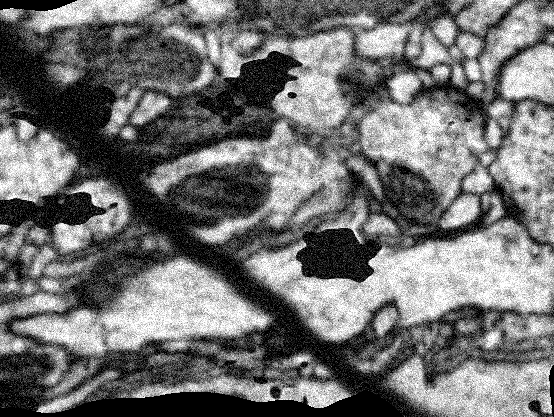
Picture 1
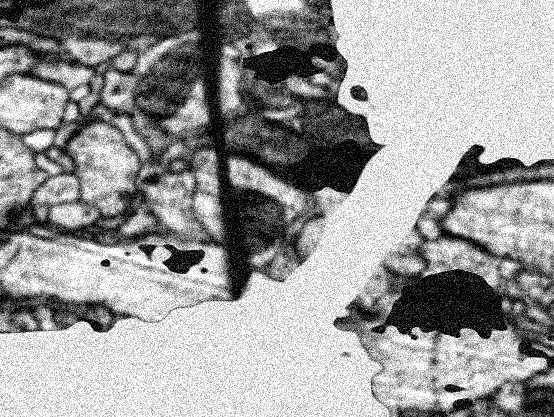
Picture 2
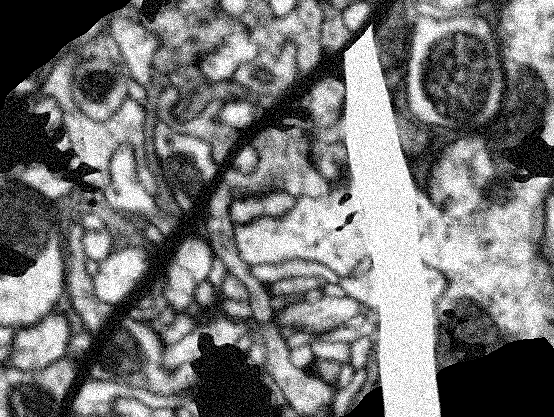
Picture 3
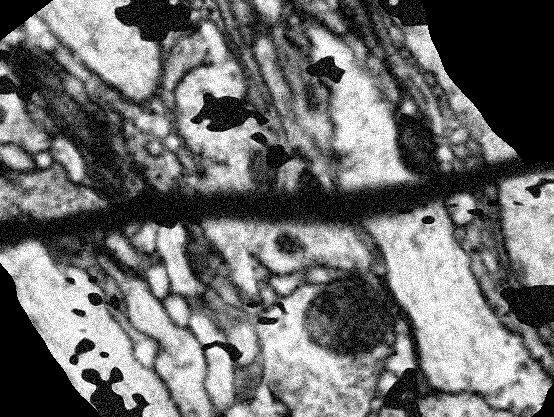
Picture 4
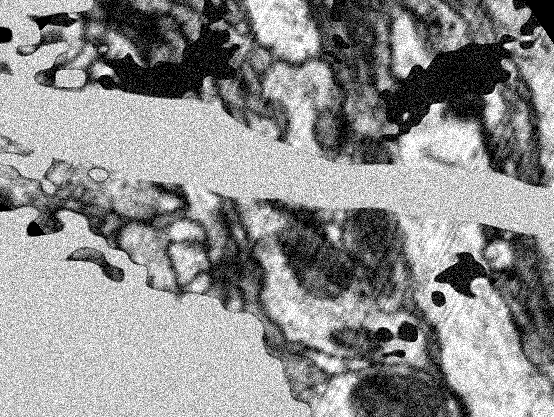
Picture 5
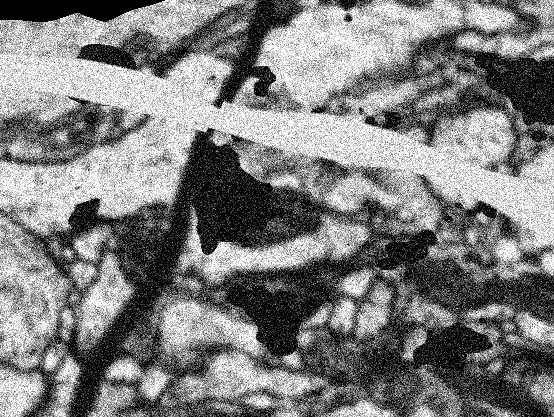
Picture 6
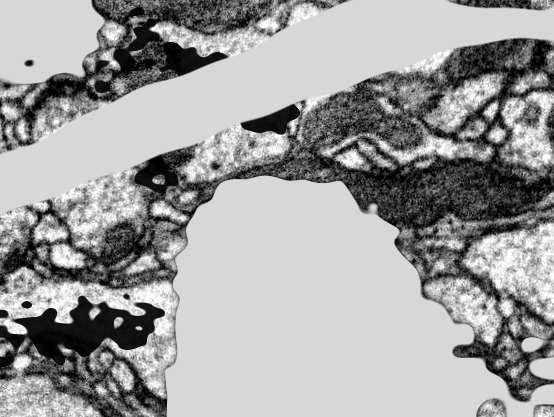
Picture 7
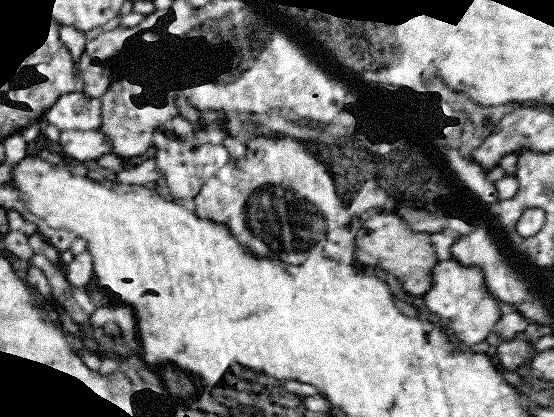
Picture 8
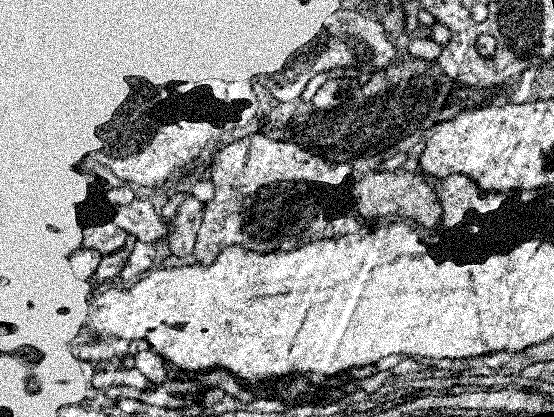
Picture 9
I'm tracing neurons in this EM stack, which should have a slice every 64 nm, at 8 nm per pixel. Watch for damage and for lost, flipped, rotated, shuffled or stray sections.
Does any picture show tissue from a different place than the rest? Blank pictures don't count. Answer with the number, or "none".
3

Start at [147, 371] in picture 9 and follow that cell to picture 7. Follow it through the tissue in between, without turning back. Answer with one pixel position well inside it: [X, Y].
[123, 374]

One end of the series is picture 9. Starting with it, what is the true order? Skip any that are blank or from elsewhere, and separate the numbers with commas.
9, 8, 2, 7, 1, 6, 4, 5

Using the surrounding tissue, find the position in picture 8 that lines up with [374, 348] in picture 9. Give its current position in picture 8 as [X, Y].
[285, 360]

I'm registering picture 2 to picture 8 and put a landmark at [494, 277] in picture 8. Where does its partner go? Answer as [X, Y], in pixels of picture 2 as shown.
[481, 240]

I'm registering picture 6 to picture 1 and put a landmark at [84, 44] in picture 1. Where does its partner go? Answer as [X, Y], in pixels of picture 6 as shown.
[409, 384]

